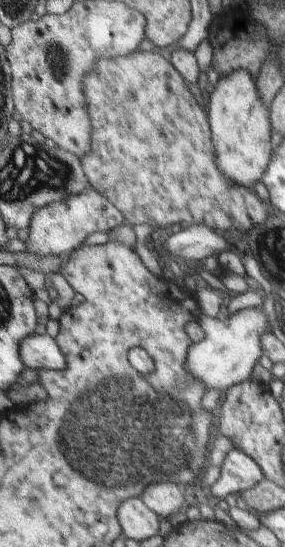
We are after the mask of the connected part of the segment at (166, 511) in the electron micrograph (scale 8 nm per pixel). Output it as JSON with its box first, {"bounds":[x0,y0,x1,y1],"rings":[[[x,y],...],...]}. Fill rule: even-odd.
{"bounds":[139,480,184,519],"rings":[[[164,480],[146,485],[146,489],[139,494],[139,499],[160,519],[167,519],[177,513],[184,503],[181,487]]]}

